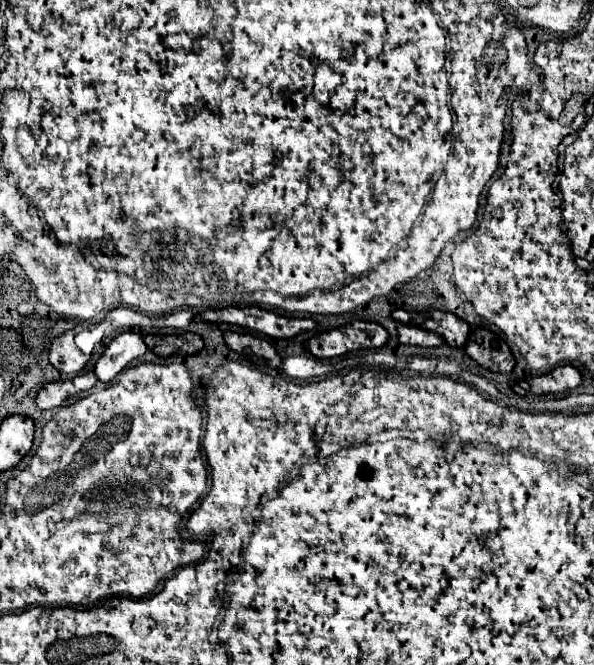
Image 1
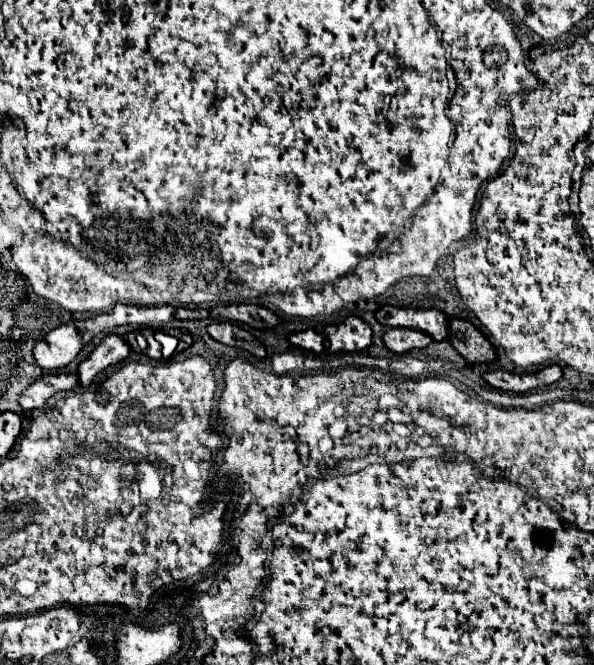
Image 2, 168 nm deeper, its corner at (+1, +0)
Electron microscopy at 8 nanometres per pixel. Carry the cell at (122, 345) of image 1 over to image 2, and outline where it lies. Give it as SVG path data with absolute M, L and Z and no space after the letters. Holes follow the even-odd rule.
M106 336L86 360L78 364L78 380L80 386L88 386L92 378L104 372L108 366L122 362L130 354L128 344L120 336Z

